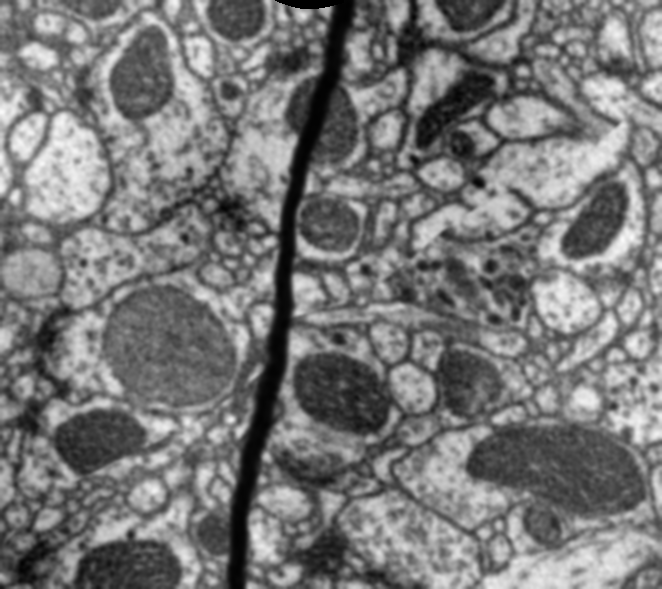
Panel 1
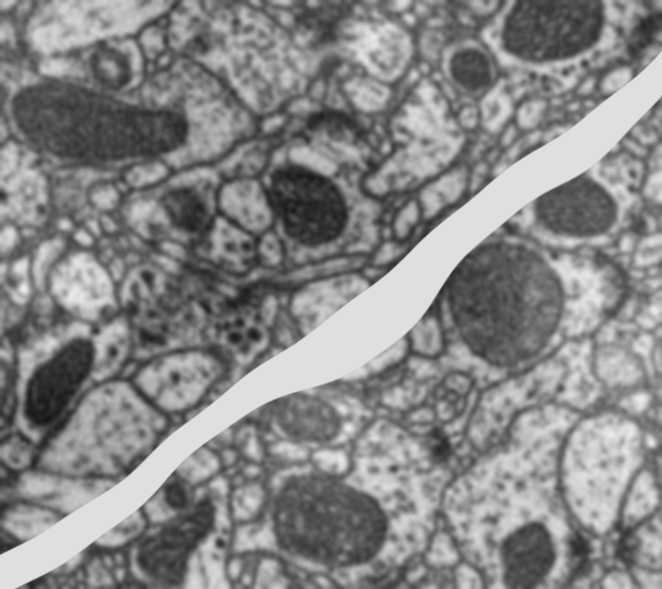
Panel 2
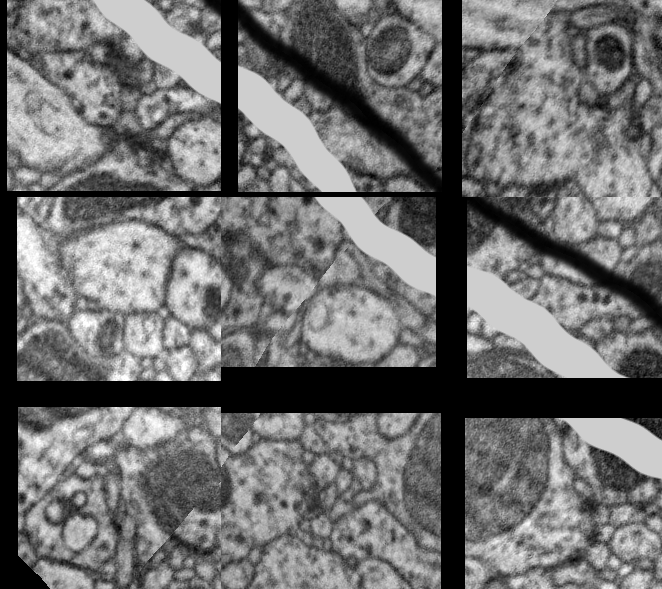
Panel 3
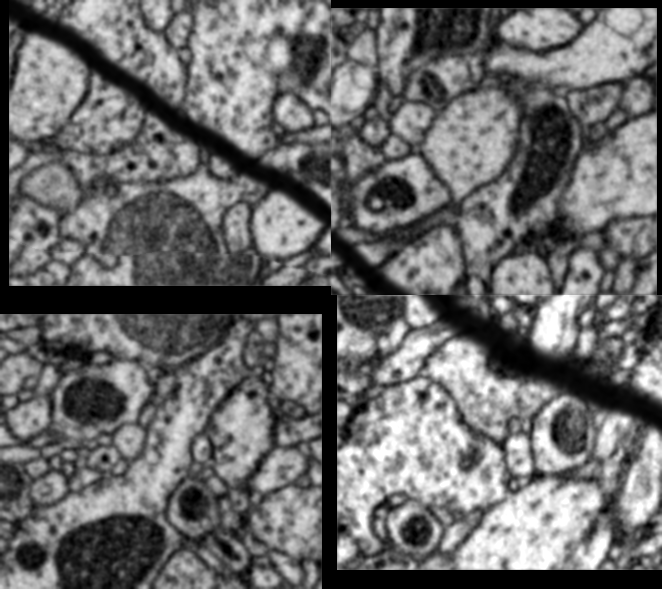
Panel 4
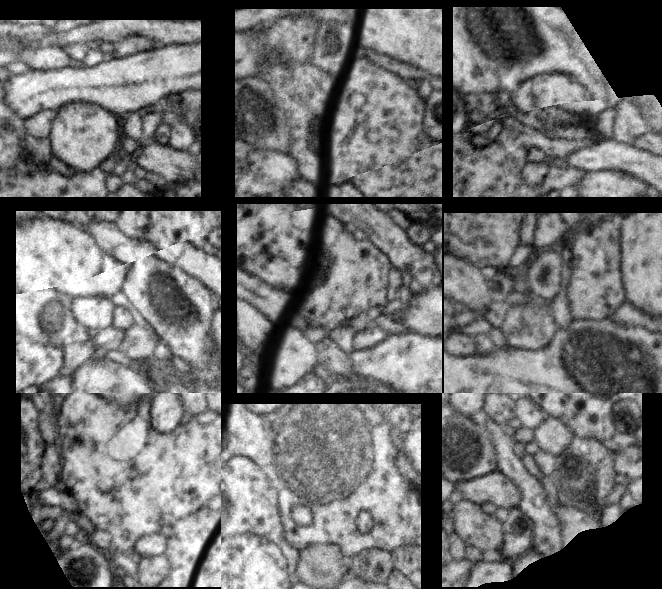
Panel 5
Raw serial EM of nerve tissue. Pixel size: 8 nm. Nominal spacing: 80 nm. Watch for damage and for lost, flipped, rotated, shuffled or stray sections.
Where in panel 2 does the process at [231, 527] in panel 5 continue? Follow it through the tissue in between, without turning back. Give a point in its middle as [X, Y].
[564, 375]

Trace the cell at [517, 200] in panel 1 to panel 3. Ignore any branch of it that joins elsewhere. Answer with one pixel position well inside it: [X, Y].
[201, 291]

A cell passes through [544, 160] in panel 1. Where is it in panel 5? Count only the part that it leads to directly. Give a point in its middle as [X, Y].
[47, 261]

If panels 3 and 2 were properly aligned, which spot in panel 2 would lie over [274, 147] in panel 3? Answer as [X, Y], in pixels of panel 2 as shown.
[114, 234]

